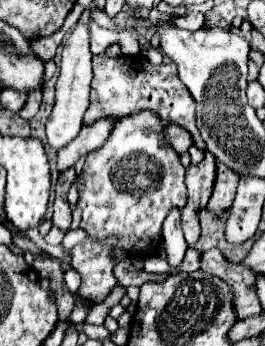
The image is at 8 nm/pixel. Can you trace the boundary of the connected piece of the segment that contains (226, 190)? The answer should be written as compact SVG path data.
M218 162L218 176L216 176L212 198L208 202L208 210L212 214L220 214L220 212L228 210L234 202L236 186L238 186L238 174L234 176L234 172L230 172L230 168L226 168L224 164Z

